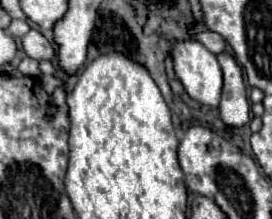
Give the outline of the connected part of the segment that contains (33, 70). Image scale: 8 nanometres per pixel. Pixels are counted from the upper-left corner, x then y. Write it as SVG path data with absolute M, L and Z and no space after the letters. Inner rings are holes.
M30 57L22 59L18 65L18 70L20 73L24 73L24 75L30 75L30 77L38 77L40 75L39 62L30 59Z

